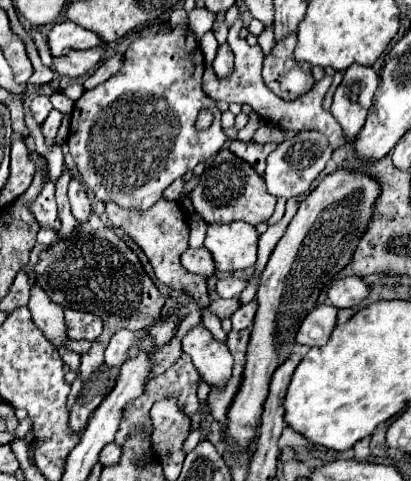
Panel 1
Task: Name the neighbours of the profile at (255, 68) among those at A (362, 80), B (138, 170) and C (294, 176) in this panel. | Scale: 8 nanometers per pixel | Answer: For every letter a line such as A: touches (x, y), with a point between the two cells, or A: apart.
A: touches (339, 124)
B: touches (203, 88)
C: touches (322, 134)

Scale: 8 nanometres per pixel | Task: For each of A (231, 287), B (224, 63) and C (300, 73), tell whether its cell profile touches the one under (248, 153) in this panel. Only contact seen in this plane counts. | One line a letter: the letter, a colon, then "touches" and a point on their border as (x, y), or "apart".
A: apart
B: apart
C: apart

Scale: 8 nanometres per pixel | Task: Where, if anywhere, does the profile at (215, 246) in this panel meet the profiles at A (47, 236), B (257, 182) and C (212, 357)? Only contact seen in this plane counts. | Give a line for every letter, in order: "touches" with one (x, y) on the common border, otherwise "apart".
A: apart
B: touches (234, 221)
C: apart

